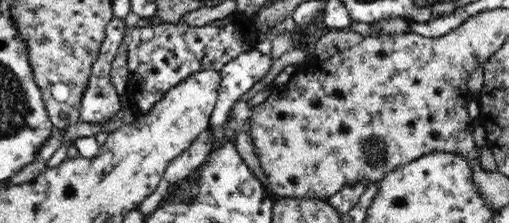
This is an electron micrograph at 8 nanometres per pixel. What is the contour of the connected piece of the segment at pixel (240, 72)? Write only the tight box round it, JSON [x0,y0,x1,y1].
[209,48,272,131]

